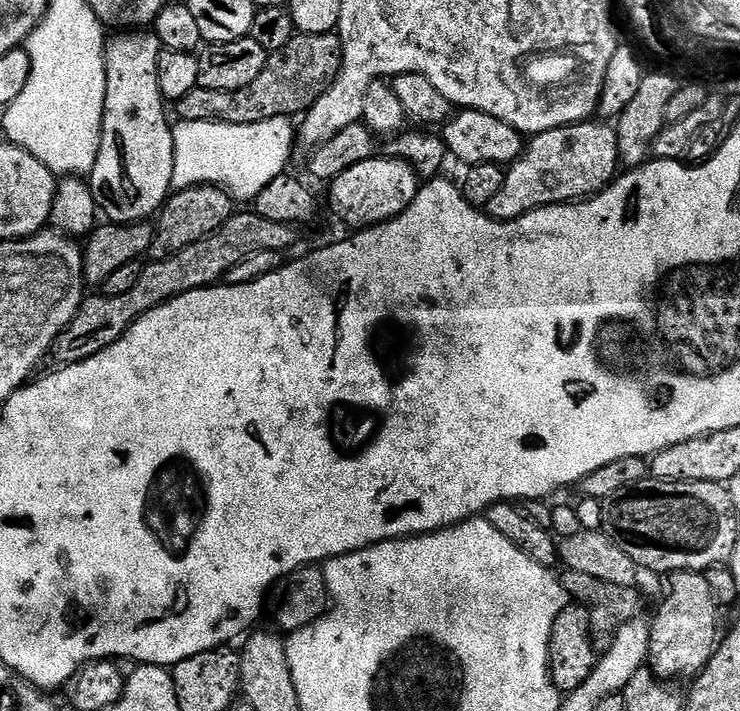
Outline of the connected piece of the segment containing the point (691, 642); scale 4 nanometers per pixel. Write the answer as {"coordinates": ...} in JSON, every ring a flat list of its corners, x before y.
{"coordinates":[[678,570,667,573,663,580,664,585,660,588,660,605,656,608,656,617,651,617,648,630,650,667,653,672,665,677,695,678,708,665,718,647,718,605,714,602,714,594,710,594,710,582,706,582,702,572]]}

